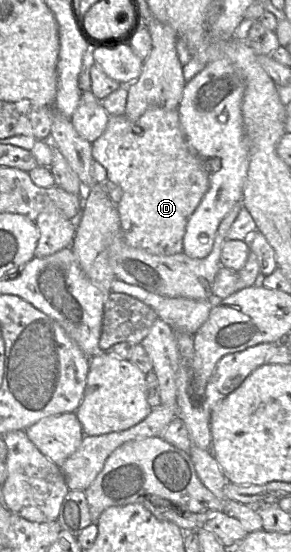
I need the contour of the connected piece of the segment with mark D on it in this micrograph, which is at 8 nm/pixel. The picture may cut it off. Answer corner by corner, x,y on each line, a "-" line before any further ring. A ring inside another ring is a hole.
159,106
150,107
135,122
125,114
110,116
105,131
92,143
92,156
106,169
108,183
122,189
122,198
116,205
125,243
154,255
182,252
188,219
208,190
209,180
203,161
186,140
178,108
170,110

